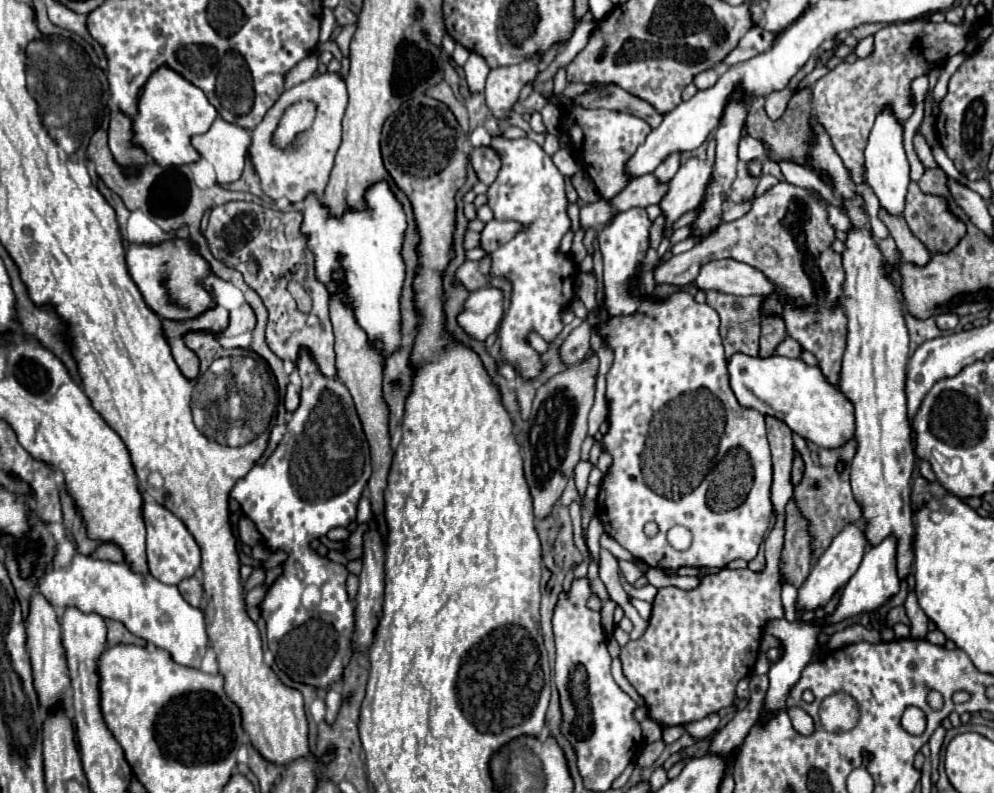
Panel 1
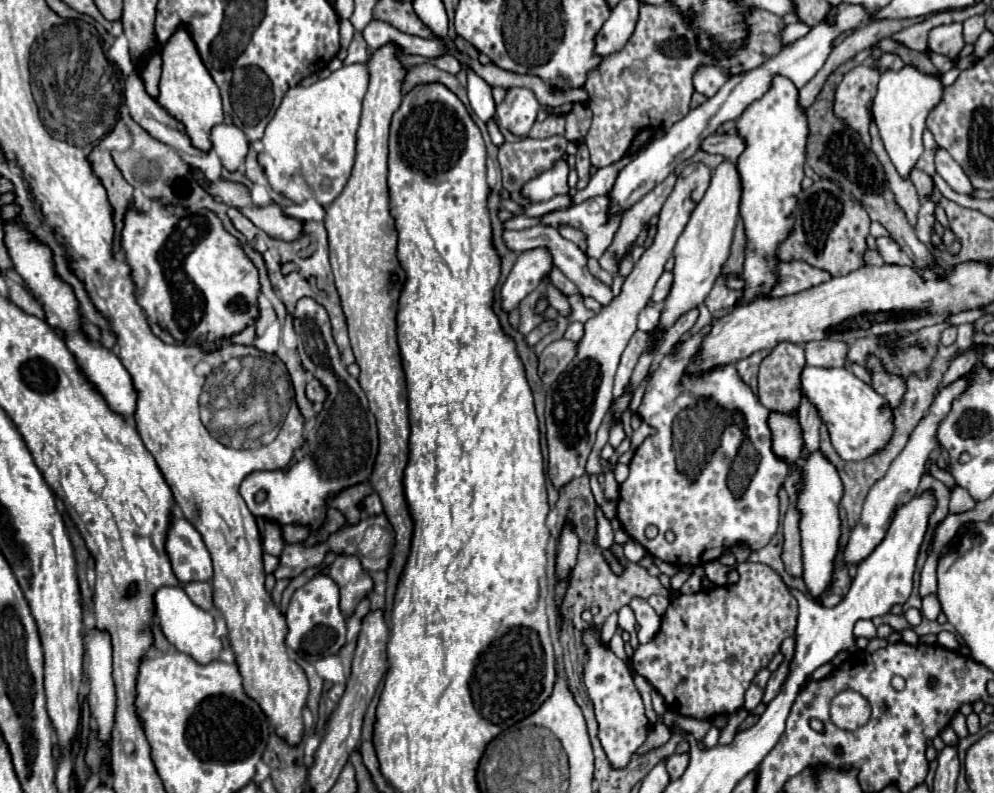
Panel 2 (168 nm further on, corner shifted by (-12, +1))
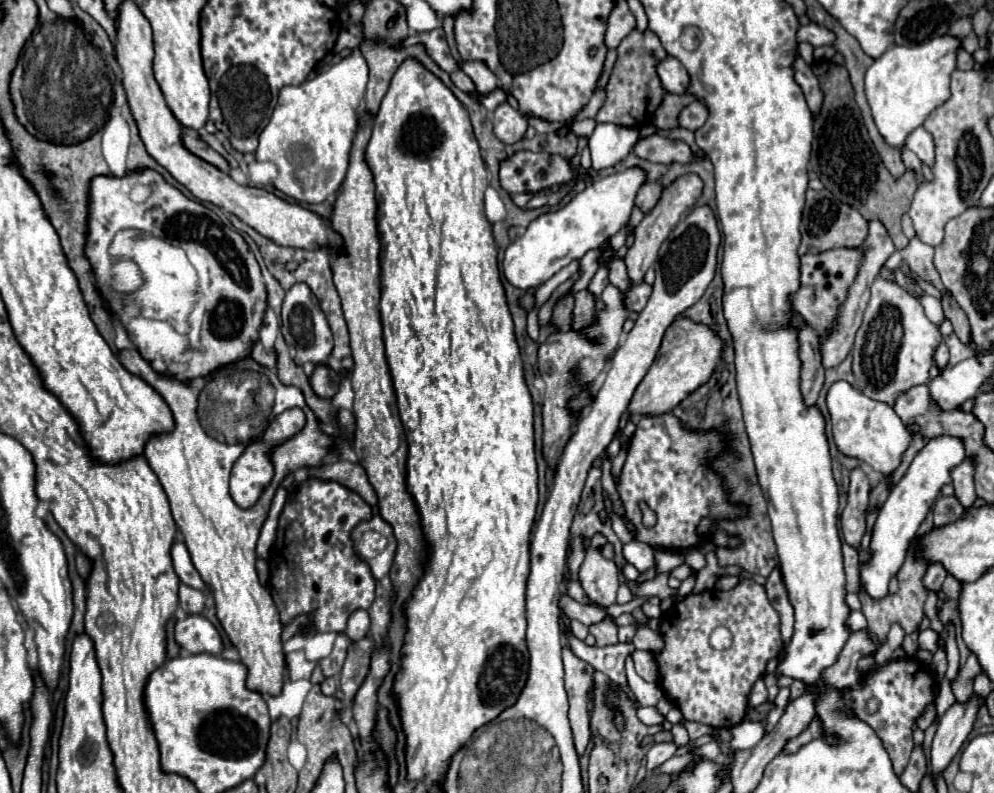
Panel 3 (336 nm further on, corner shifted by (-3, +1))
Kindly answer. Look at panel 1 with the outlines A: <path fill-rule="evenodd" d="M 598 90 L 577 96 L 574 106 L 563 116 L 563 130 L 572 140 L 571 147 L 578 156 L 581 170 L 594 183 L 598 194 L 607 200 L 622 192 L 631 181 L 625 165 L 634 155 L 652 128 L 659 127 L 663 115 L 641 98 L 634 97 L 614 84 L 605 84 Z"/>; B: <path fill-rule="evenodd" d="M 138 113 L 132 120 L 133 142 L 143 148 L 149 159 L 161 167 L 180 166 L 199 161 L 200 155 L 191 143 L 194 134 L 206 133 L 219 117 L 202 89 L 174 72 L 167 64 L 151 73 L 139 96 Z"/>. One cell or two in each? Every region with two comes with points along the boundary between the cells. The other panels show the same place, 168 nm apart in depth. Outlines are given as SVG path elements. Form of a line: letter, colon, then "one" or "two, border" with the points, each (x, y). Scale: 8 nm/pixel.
A: two, border (575, 104), (583, 105), (586, 108), (610, 108), (633, 113), (643, 118), (652, 127)
B: one

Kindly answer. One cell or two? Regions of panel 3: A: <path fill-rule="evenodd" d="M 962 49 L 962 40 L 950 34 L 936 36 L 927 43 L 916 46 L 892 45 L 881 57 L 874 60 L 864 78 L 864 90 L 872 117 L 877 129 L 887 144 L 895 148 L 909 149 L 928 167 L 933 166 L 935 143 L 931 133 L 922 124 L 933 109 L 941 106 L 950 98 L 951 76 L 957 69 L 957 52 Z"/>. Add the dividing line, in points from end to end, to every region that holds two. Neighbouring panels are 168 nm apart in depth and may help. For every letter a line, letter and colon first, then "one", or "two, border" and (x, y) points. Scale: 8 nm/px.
A: two, border (921, 126), (915, 127), (904, 138), (903, 147)

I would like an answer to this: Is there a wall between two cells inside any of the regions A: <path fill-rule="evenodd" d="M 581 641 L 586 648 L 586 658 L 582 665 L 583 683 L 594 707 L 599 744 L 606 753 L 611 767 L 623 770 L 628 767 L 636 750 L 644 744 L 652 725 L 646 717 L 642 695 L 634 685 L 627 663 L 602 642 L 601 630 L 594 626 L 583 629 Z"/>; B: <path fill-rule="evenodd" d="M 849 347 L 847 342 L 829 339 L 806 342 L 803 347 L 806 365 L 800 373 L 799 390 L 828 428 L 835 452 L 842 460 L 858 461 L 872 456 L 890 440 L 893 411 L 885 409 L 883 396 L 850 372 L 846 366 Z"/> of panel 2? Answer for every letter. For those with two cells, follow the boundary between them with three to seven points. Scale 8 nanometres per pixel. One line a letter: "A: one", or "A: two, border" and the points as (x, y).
A: one
B: two, border (806, 365), (823, 367), (845, 366)

